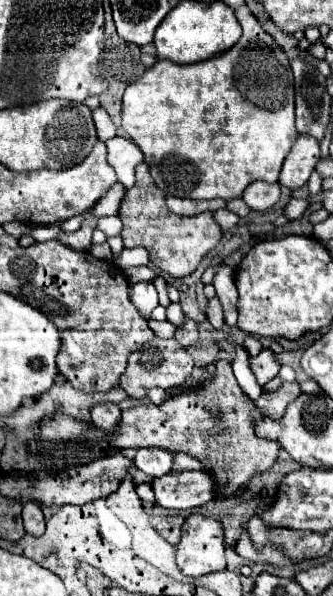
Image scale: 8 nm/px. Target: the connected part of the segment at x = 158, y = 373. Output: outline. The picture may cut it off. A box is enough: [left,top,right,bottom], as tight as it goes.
[120,337,194,399]

